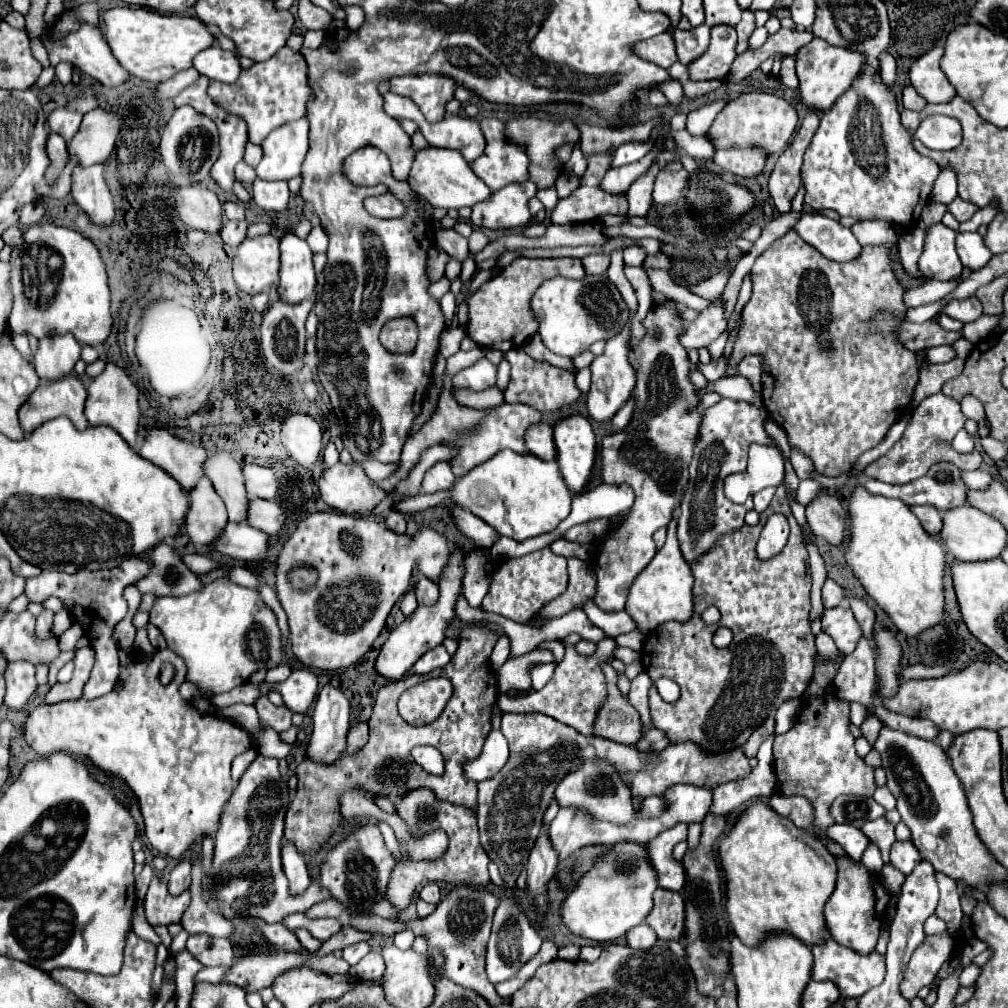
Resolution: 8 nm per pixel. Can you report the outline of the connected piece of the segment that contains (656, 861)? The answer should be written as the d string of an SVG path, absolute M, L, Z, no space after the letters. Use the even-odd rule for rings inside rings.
M680 822L678 826L666 830L664 834L658 834L656 838L644 844L648 852L648 862L656 870L660 888L680 892L684 886L684 870L682 870L682 864L672 858L672 850L678 842L686 840L686 832L688 832L688 826Z

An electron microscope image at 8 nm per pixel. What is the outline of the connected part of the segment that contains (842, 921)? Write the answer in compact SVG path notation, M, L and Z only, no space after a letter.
M846 856L846 858L836 858L836 864L838 864L836 890L826 902L824 910L830 936L842 946L850 946L852 950L870 954L870 950L874 950L876 940L880 936L882 918L890 902L890 894L884 888L882 880L876 874L872 874L860 860L852 860L850 856Z

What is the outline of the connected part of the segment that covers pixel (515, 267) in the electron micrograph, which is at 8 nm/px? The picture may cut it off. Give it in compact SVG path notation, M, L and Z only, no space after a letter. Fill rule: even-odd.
M518 258L510 266L506 266L500 274L490 278L482 288L468 300L470 320L466 324L466 334L478 344L486 348L494 348L500 352L508 352L512 348L520 348L532 338L538 330L538 322L530 316L530 298L538 290L538 286L554 276L564 278L584 278L584 266L580 258Z

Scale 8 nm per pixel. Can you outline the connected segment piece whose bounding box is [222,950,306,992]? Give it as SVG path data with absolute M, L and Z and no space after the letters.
M278 950L276 954L254 954L236 960L222 982L240 984L246 992L258 992L272 986L280 974L304 966L304 956L296 952Z

